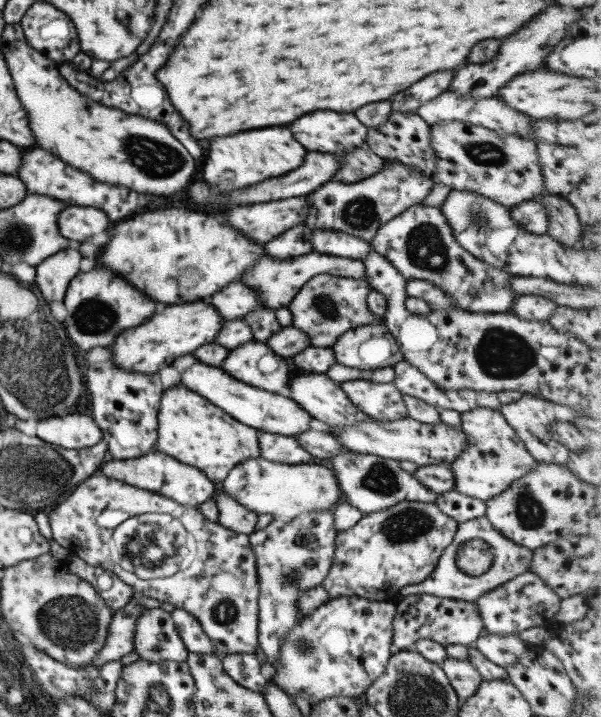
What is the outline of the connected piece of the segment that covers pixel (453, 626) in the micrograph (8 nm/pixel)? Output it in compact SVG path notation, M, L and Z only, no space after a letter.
M410 595L399 598L397 614L393 620L394 651L413 650L418 640L428 639L447 647L449 644L472 645L485 632L482 617L475 602L466 602L442 597Z

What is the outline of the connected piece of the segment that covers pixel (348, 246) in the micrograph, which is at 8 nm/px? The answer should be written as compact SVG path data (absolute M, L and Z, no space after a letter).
M316 230L311 241L316 252L330 256L364 260L370 250L371 244L362 238L332 230Z

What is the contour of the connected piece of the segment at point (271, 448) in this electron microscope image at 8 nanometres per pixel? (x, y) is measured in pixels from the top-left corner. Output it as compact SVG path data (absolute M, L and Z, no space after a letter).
M260 432L259 447L262 458L279 463L304 464L312 460L312 454L300 447L293 437Z

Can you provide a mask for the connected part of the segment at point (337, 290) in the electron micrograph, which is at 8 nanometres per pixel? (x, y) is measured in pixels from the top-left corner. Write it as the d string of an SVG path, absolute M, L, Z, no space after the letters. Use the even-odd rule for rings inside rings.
M317 274L302 285L292 303L287 307L292 313L292 326L310 337L311 346L331 347L350 329L372 323L382 323L382 316L374 316L366 307L366 298L371 292L365 280L344 278L332 274Z

